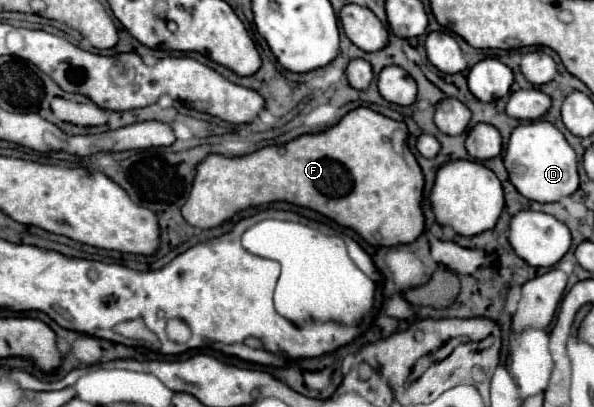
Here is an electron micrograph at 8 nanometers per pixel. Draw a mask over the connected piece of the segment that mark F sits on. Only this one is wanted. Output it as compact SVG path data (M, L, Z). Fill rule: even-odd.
M355 108L341 118L339 124L319 134L299 136L283 146L267 146L247 156L227 158L221 154L209 154L195 172L193 188L185 206L181 208L183 218L197 228L215 228L235 216L239 210L275 200L285 200L297 206L313 208L323 216L335 220L339 226L355 230L371 246L399 246L411 244L423 232L423 172L409 148L395 152L391 146L391 134L401 126L371 108Z

